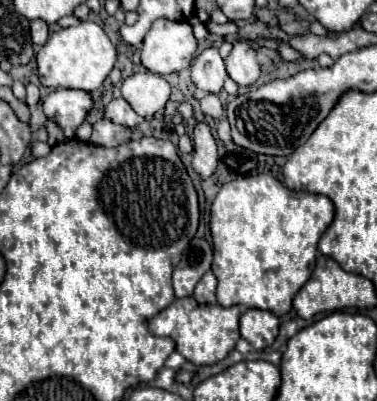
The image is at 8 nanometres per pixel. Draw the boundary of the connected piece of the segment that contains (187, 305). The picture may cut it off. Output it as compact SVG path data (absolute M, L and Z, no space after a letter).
M194 297L174 299L166 309L150 319L150 333L160 337L170 337L176 343L176 351L182 353L194 365L214 365L222 361L240 339L238 331L240 307L222 305L200 305Z

